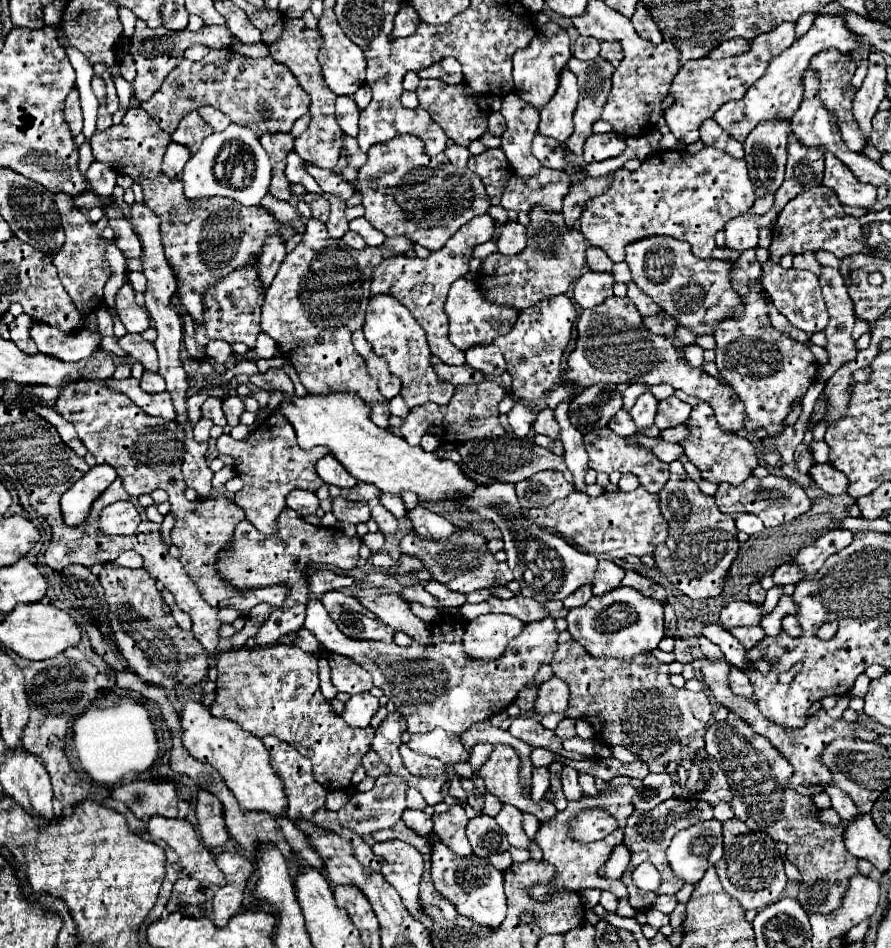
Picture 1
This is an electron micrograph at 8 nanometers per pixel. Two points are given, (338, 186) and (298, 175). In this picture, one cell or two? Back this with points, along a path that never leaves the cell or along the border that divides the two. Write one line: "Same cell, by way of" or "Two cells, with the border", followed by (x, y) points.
Two cells, with the border (305, 161), (305, 170), (316, 180), (316, 183), (318, 183), (318, 185), (321, 187), (321, 192)

